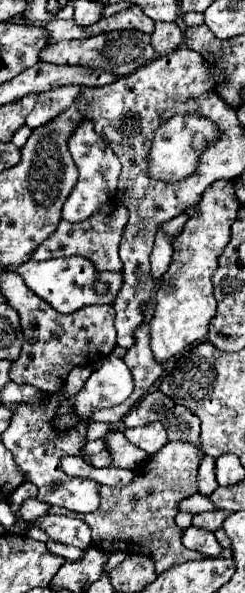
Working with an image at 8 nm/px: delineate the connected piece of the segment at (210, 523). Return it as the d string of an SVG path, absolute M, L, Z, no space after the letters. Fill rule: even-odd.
M212 510L212 512L200 512L200 514L194 514L194 518L192 518L192 526L196 526L196 528L204 528L204 530L216 530L216 528L220 528L222 526L222 522L224 522L224 518L228 516L228 512L226 510Z

